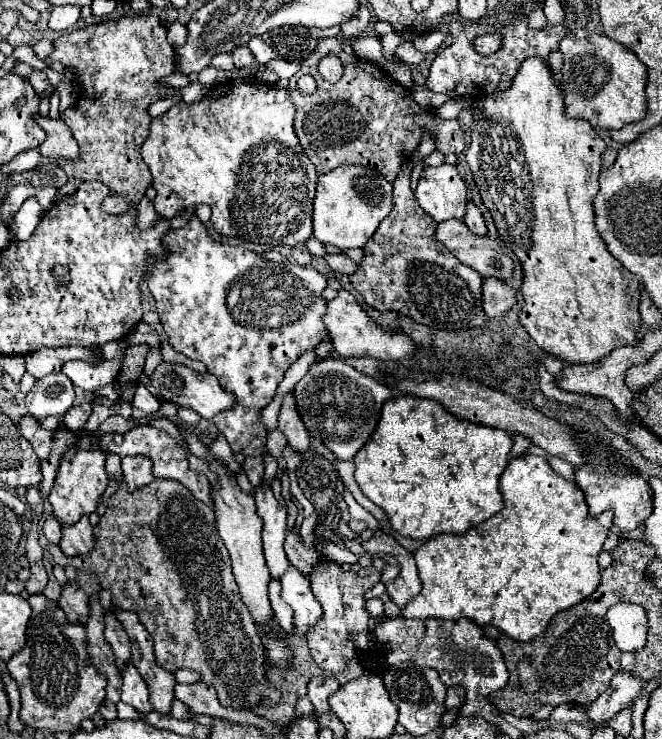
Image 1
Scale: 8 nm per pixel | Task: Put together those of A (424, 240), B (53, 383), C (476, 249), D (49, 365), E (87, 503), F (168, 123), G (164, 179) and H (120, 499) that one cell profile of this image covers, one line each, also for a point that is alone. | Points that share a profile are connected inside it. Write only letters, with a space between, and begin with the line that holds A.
A
B
C
D
E
F G
H

